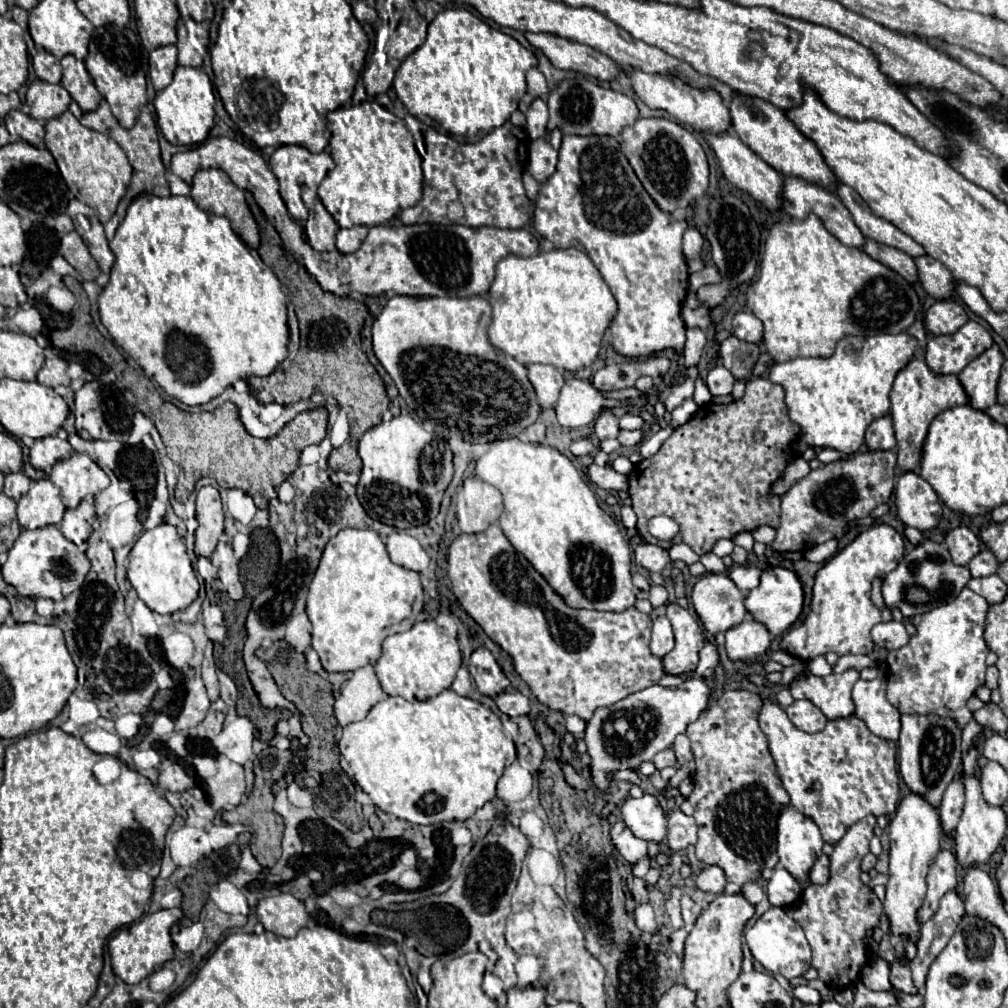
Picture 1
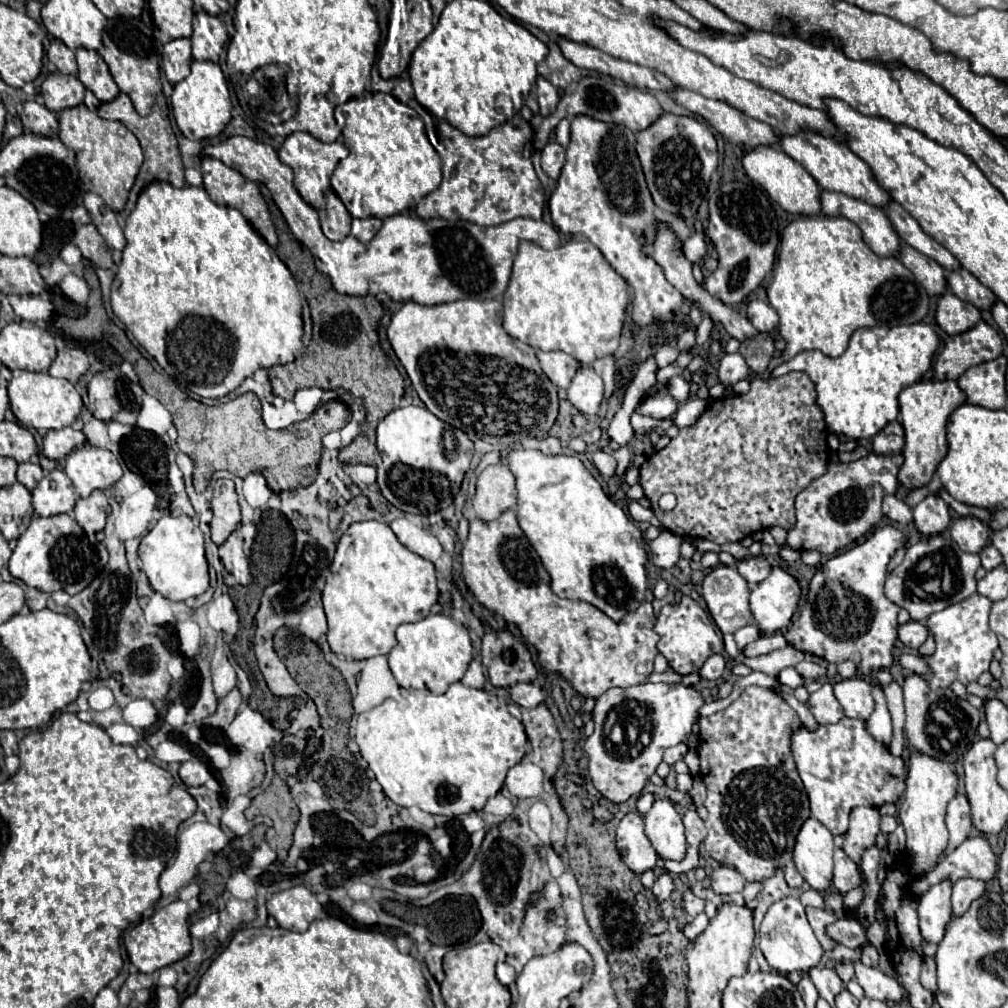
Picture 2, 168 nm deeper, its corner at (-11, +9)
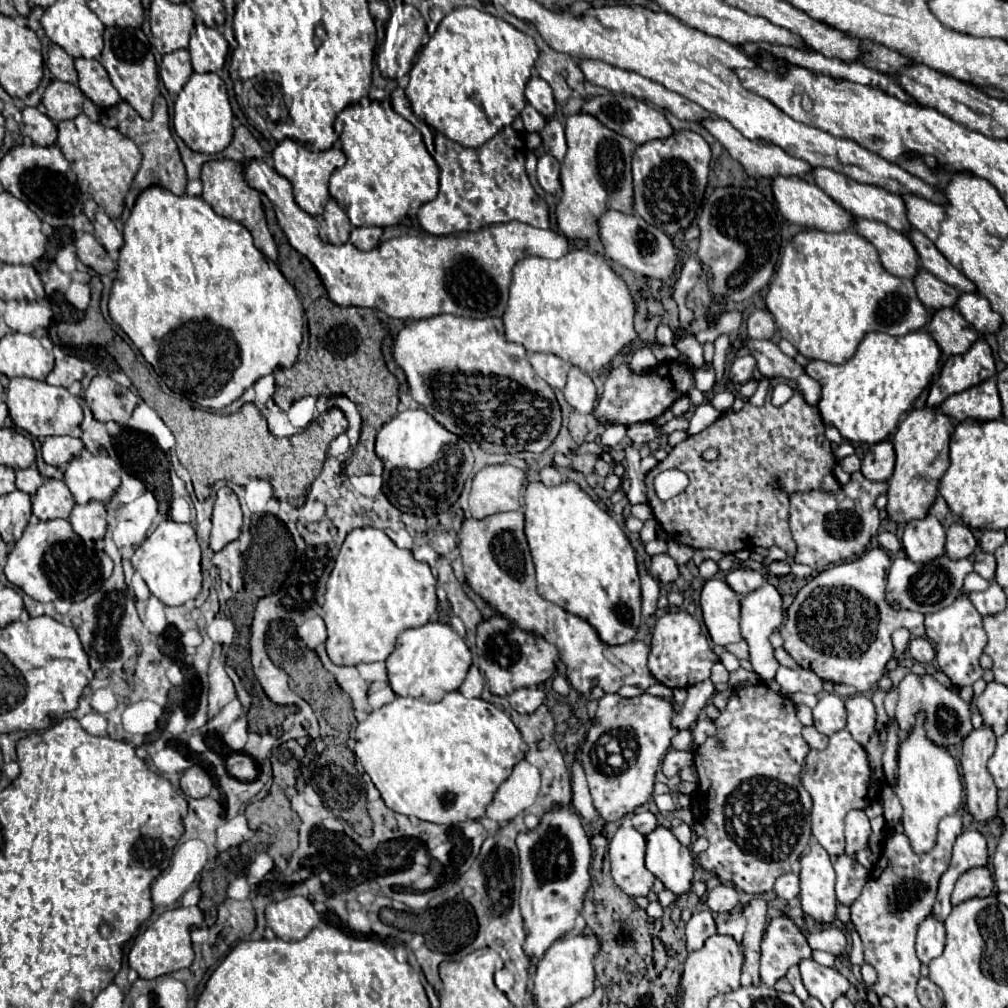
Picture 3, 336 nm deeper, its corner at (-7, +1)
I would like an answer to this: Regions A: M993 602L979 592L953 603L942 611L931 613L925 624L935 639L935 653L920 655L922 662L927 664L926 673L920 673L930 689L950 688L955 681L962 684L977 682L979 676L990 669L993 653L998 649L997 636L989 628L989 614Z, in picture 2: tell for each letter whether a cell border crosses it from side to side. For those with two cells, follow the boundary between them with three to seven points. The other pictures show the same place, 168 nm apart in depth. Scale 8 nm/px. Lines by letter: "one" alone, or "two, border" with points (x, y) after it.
A: one

